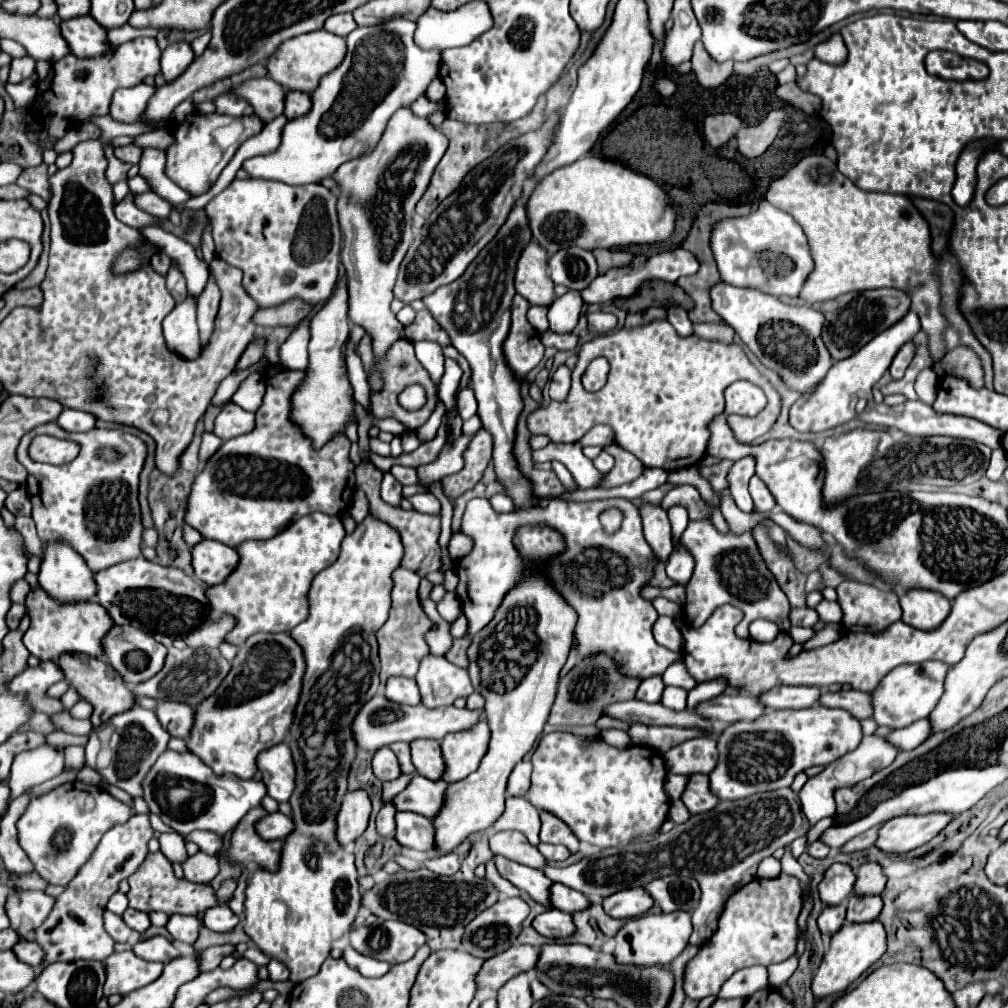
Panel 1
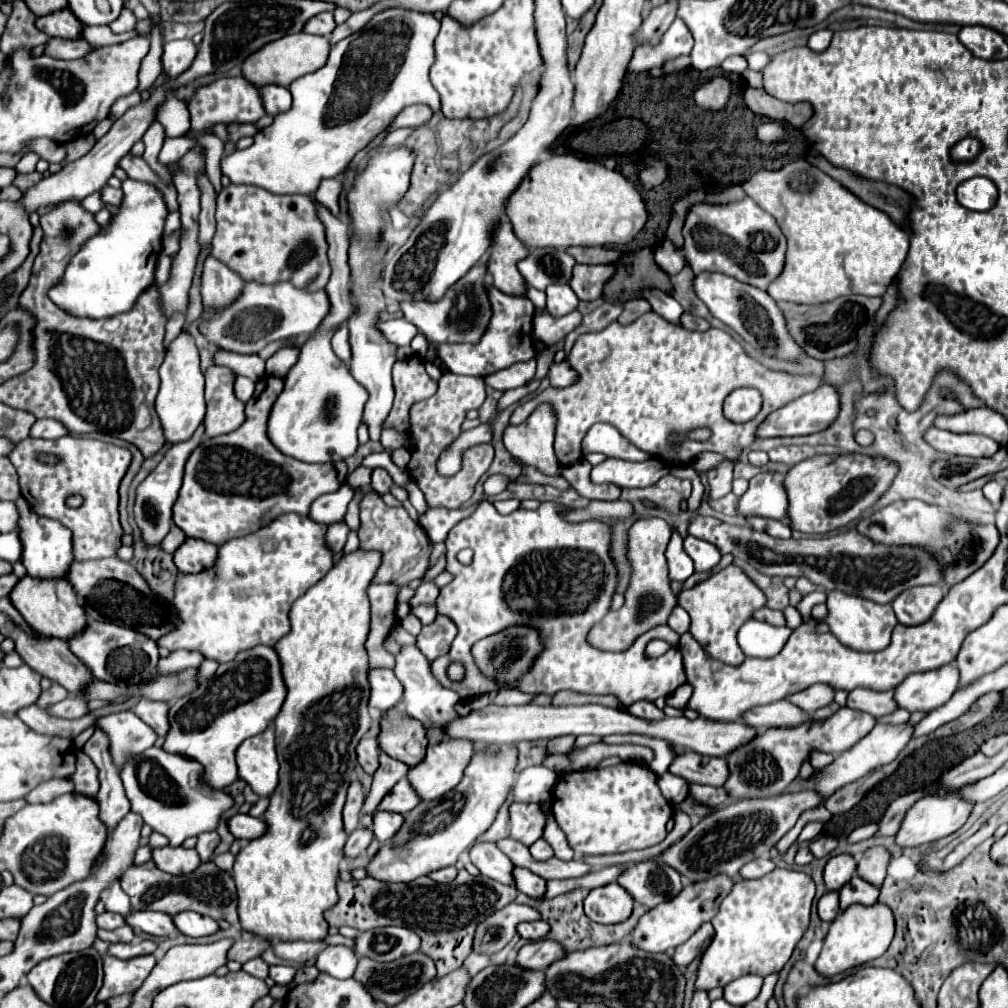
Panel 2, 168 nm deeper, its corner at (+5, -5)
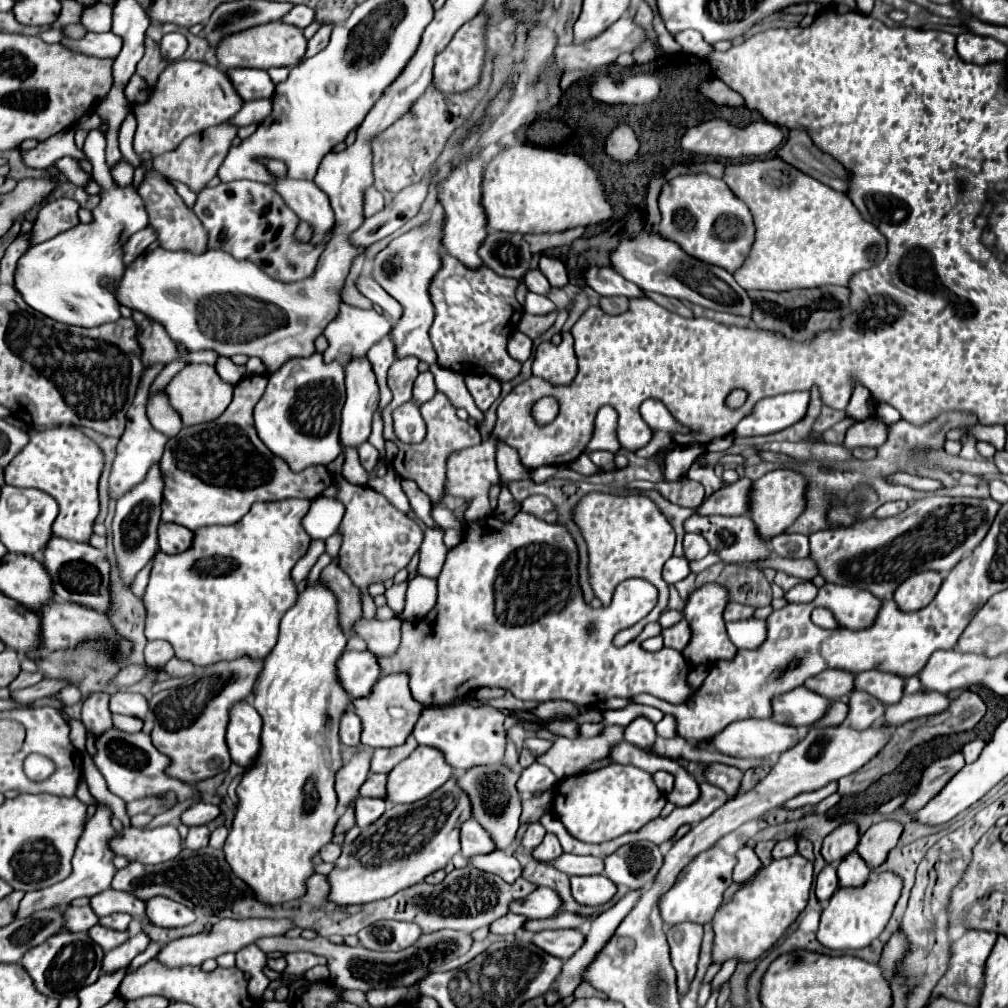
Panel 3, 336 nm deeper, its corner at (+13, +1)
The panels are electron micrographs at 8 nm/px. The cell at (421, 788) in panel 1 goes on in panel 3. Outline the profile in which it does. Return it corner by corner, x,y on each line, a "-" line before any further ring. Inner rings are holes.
371,774
361,788
361,796
385,800
385,796
387,796
387,774

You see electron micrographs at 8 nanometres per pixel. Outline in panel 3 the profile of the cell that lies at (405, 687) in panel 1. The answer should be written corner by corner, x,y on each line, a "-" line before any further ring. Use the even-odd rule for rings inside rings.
345,652
339,658
339,678
353,698
365,698
381,678
379,660
373,652

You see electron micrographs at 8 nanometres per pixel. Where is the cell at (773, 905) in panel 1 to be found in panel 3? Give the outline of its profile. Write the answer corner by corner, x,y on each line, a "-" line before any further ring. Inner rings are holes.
801,854
791,858
773,860
769,866
761,868
753,880
741,884
741,888
717,908
711,926
713,926
713,950
711,962
725,964
727,960
737,962
755,962
765,952
769,952
787,928
797,920
805,910
809,890
813,882
813,862
805,860

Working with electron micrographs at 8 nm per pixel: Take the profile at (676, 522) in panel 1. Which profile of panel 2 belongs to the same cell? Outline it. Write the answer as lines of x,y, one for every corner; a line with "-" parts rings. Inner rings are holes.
673,532
671,542
667,546
667,562
669,562
669,578
677,582
685,582
695,570
693,560
683,550
683,540
677,532

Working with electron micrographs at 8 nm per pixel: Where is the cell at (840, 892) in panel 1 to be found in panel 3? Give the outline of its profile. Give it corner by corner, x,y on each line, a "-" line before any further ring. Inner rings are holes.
843,824
839,828
835,828
825,840
823,840
823,848
821,854
825,858
827,864
833,862
841,862
845,856
849,856
855,846
859,842
859,832
855,824

